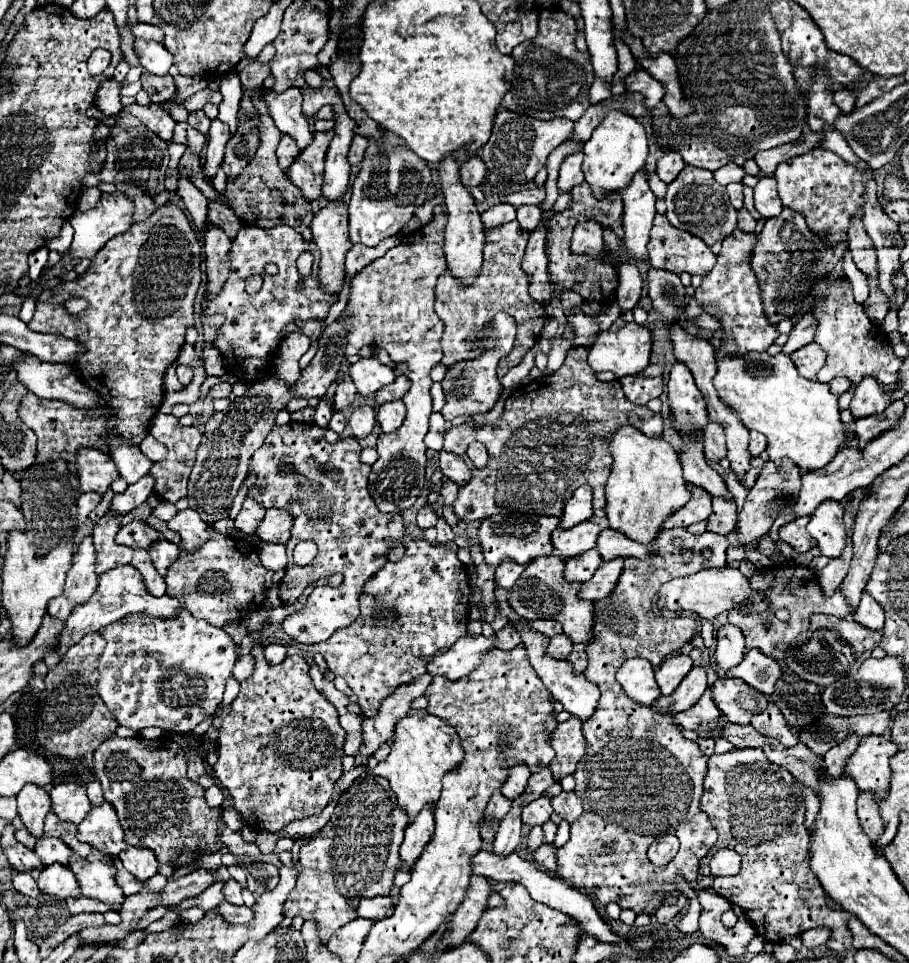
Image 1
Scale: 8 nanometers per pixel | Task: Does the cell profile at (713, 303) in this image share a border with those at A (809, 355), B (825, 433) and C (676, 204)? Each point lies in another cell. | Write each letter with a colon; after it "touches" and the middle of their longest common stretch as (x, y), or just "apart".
A: apart
B: touches (738, 355)
C: touches (730, 234)

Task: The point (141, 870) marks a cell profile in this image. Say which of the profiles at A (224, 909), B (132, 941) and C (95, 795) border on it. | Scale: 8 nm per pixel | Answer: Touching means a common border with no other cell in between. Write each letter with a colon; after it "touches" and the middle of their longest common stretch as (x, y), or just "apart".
A: apart
B: apart
C: apart

